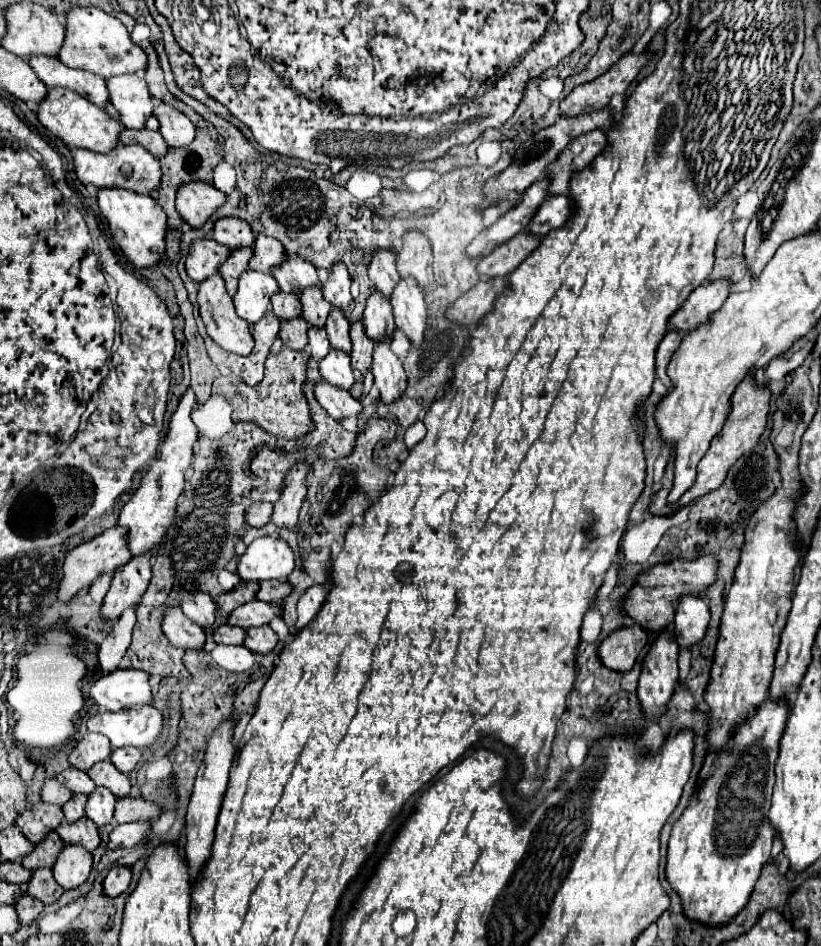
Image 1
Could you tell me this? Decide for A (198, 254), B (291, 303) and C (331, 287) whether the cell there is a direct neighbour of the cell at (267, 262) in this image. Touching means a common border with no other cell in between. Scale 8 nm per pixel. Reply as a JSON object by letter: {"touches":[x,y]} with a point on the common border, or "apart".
{"A":"apart","B":"apart","C":"apart"}

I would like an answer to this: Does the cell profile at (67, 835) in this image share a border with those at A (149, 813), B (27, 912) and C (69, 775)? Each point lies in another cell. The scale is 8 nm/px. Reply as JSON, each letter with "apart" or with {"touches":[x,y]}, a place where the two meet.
{"A":"apart","B":"apart","C":"apart"}

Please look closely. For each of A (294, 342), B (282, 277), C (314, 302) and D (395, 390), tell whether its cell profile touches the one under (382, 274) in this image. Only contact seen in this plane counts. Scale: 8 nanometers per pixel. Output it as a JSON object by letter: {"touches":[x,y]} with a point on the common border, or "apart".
{"A":"apart","B":"apart","C":"apart","D":"apart"}

